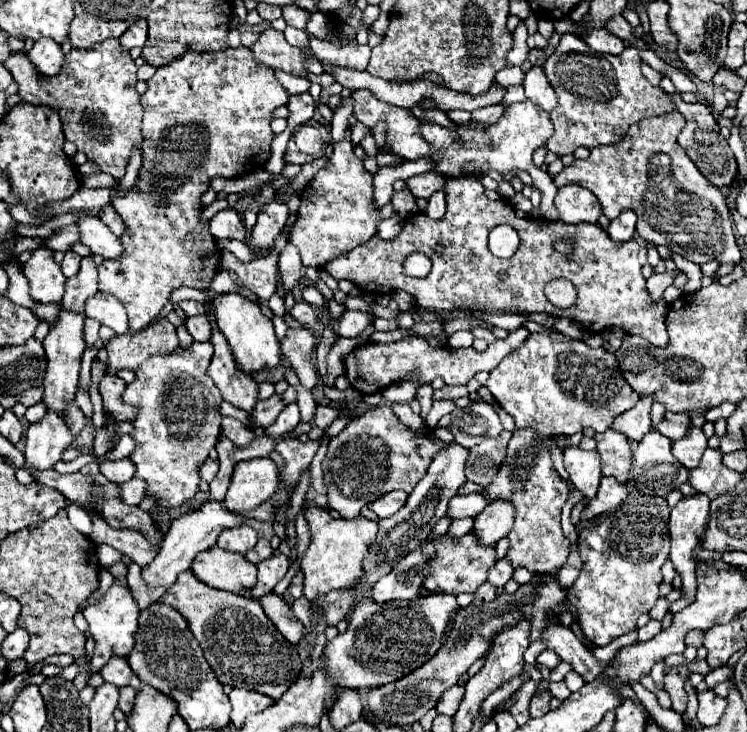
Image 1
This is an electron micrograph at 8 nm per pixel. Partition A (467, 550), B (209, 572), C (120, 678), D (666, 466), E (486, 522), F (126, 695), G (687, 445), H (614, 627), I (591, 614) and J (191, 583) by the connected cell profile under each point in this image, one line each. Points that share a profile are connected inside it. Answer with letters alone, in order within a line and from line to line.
A
B
C
D
E
F
G
H I
J

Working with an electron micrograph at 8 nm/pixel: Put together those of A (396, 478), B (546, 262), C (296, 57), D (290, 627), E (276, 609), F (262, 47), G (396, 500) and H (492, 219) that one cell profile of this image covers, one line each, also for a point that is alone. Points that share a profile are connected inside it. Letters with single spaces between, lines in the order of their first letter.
A
B H
C F
D E
G

